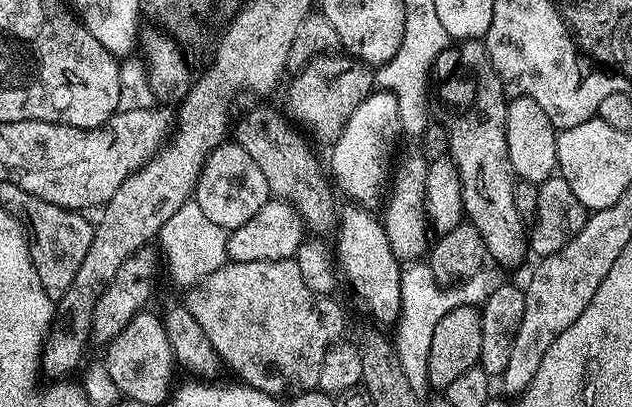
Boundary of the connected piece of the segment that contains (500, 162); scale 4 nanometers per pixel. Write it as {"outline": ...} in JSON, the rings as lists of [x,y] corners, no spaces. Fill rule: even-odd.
{"outline":[[[477,40],[451,42],[445,50],[441,50],[441,54],[437,54],[429,77],[429,112],[434,123],[446,130],[449,155],[459,171],[466,219],[475,227],[477,234],[481,234],[488,257],[496,265],[507,268],[517,265],[529,252],[525,241],[525,221],[517,214],[517,206],[513,206],[513,186],[517,177],[509,162],[509,146],[505,138],[508,103],[508,93],[503,90],[497,70],[493,70],[486,43]]]}

